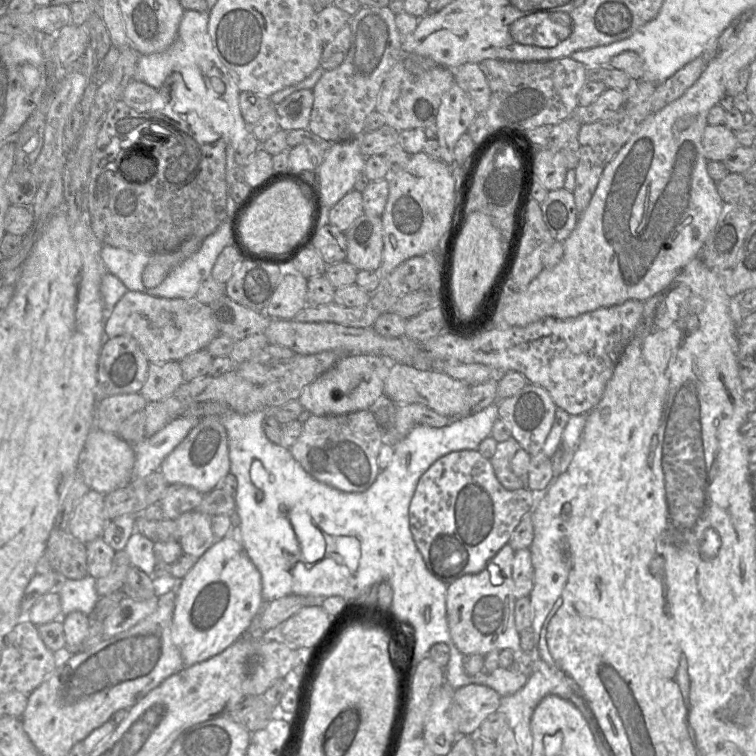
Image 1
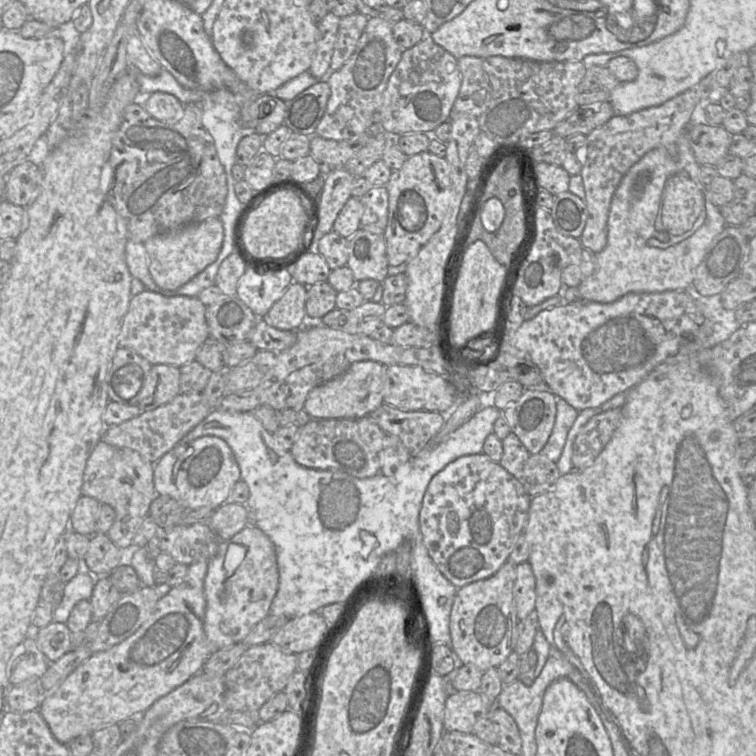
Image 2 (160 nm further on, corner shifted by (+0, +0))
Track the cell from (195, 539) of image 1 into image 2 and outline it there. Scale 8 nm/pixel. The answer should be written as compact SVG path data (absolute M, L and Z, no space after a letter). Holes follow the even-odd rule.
M202 560L189 565L185 577L159 598L149 618L135 633L109 650L93 653L54 692L42 698L38 711L57 741L67 745L76 737L91 735L135 714L142 714L158 699L202 670L206 659L217 650L207 639L203 627L206 609L204 579L208 562Z

